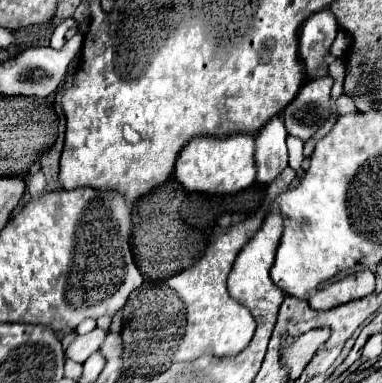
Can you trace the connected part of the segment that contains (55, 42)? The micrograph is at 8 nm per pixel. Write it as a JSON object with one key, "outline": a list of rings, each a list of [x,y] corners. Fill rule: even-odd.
{"outline":[[[75,18],[63,20],[63,22],[55,28],[55,32],[53,32],[53,36],[51,36],[51,48],[57,48],[57,50],[59,50],[59,48],[65,44],[65,32],[67,32],[69,28],[79,28],[79,22],[77,22]]]}

